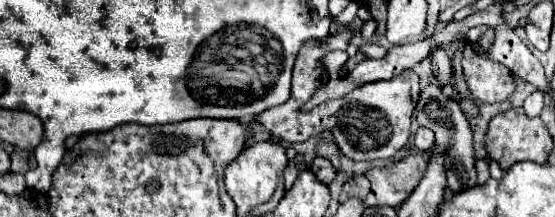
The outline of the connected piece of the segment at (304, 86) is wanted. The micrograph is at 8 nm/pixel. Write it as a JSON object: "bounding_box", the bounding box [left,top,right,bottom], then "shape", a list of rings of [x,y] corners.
{"bounding_box":[255,29,421,161],"shape":[[[345,29],[339,35],[329,35],[319,41],[307,41],[301,47],[293,67],[293,87],[289,101],[285,101],[285,105],[267,109],[265,113],[259,113],[255,117],[261,125],[265,125],[271,131],[273,141],[299,143],[311,137],[321,137],[323,131],[331,131],[331,137],[339,145],[341,153],[353,161],[387,159],[393,157],[401,147],[405,147],[411,135],[411,115],[415,111],[421,91],[419,77],[411,69],[401,73],[397,79],[365,83],[337,101],[329,101],[325,105],[319,105],[317,109],[301,113],[301,105],[305,105],[313,97],[313,93],[321,87],[319,75],[325,71],[321,65],[321,57],[335,49],[347,49],[351,39],[353,33]]]}

